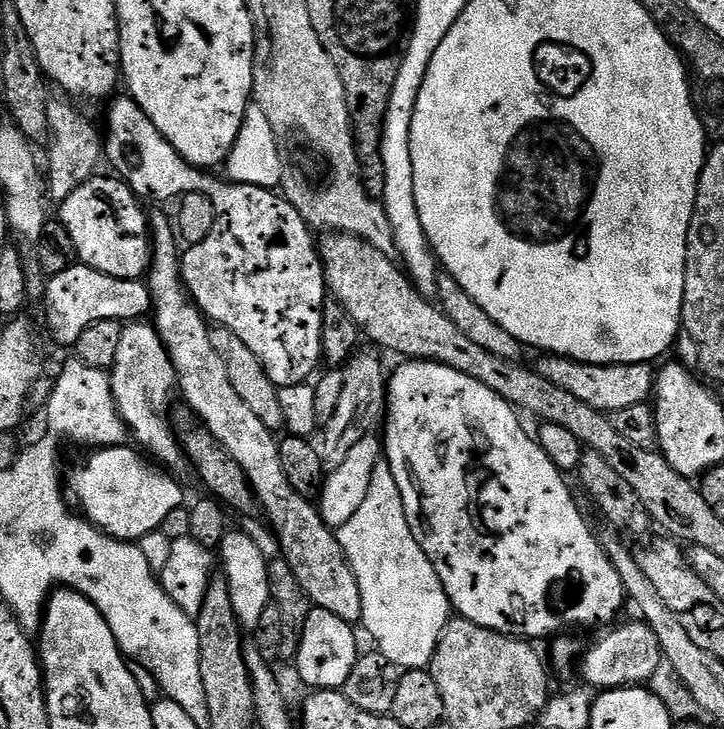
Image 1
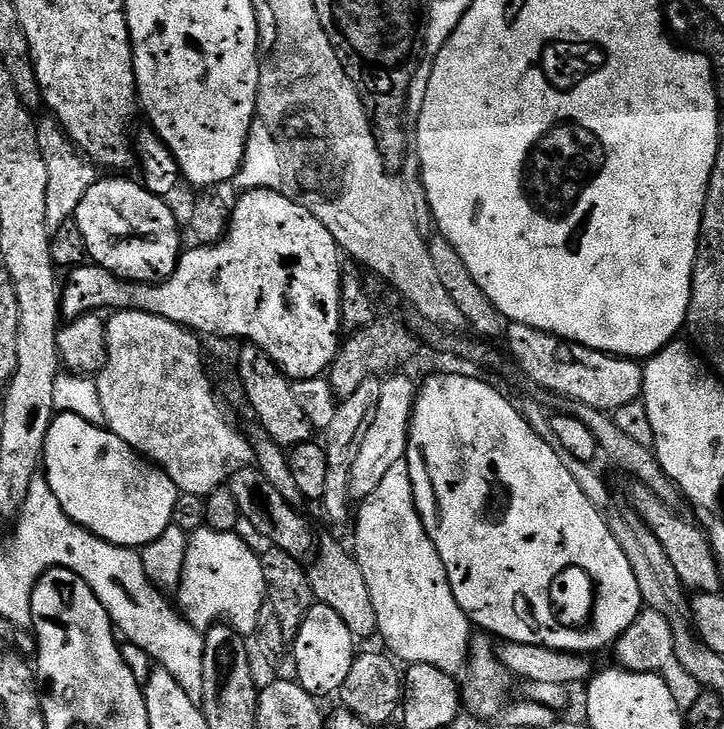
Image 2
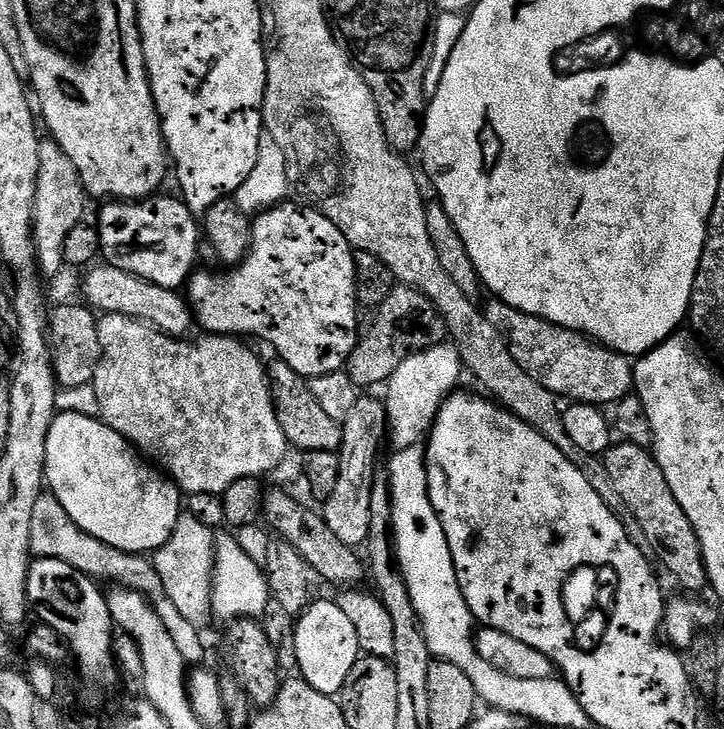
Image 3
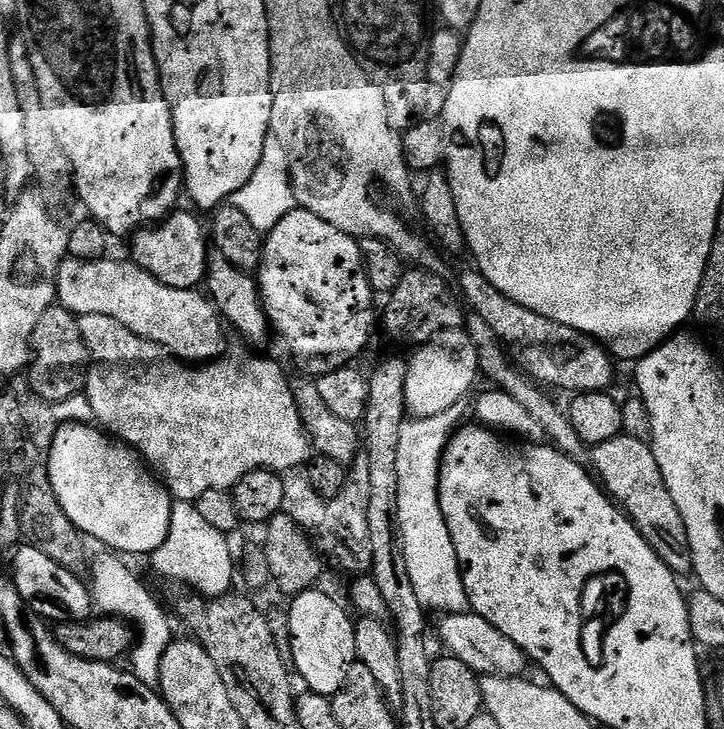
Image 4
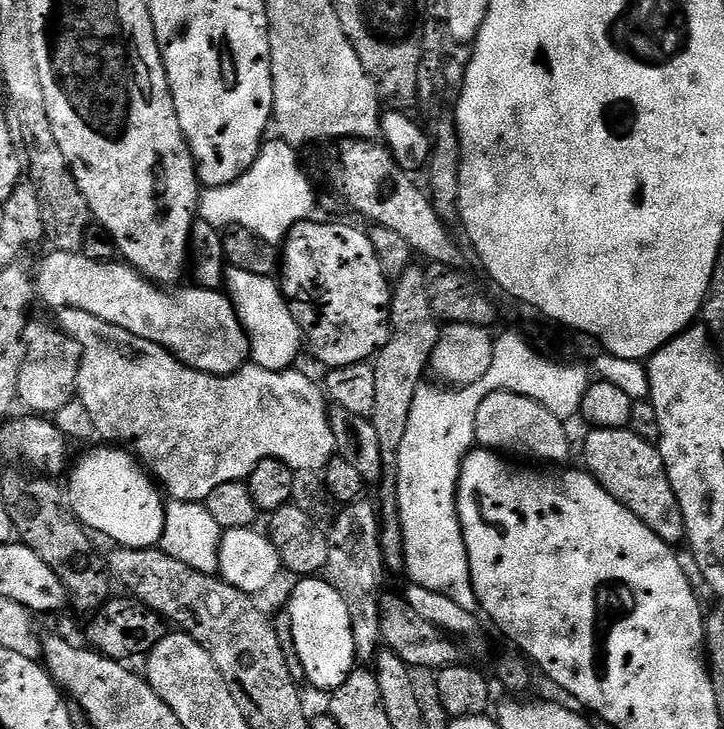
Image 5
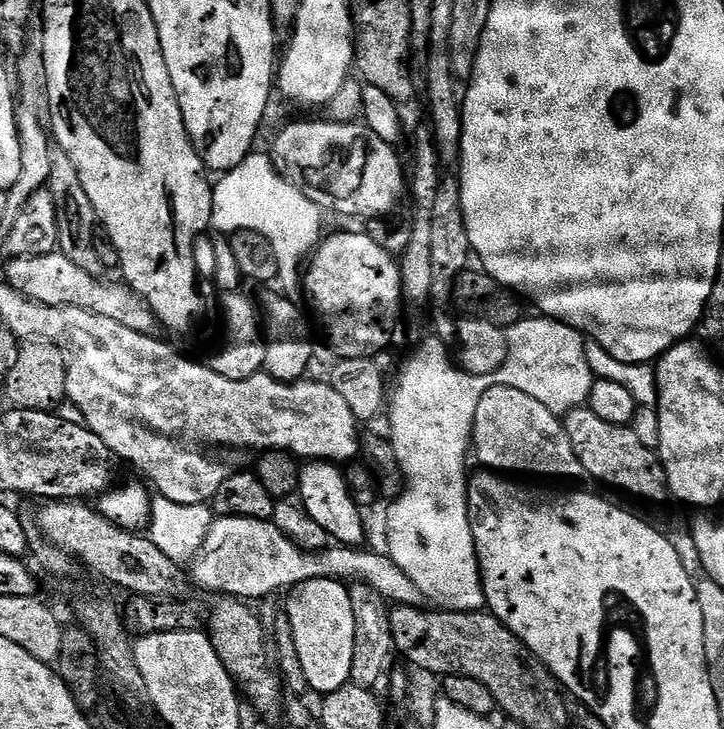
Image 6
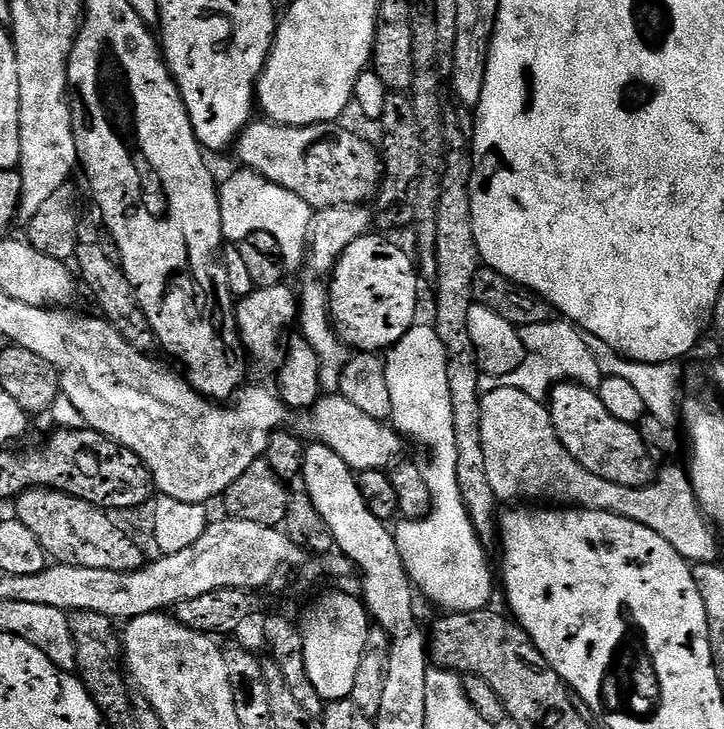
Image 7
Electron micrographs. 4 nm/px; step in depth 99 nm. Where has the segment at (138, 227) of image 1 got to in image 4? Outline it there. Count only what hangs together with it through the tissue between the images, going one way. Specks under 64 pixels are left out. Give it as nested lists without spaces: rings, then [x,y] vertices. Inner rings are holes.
[[[173,211],[155,226],[145,226],[131,237],[131,259],[144,268],[158,282],[175,288],[195,288],[205,283],[208,268],[210,240],[206,228],[188,212]]]

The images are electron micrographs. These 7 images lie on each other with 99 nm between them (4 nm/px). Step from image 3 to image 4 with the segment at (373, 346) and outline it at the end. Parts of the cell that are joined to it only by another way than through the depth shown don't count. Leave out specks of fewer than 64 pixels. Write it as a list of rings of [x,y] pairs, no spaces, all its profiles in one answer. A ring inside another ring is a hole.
[[[419,266],[409,267],[404,273],[404,281],[387,297],[384,312],[382,308],[382,328],[392,336],[409,336],[416,346],[427,344],[440,332],[463,329],[466,324],[465,305],[458,299],[454,288],[452,293],[446,281],[444,276],[436,276]]]

